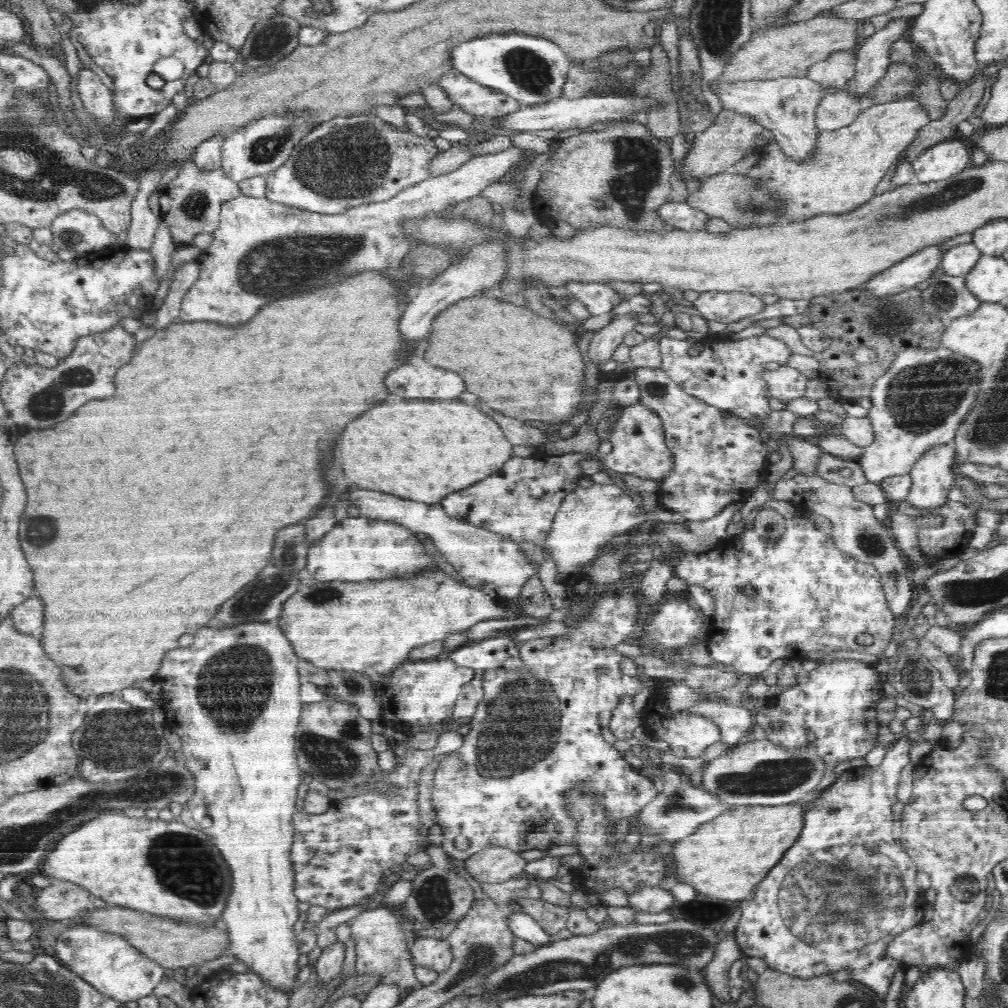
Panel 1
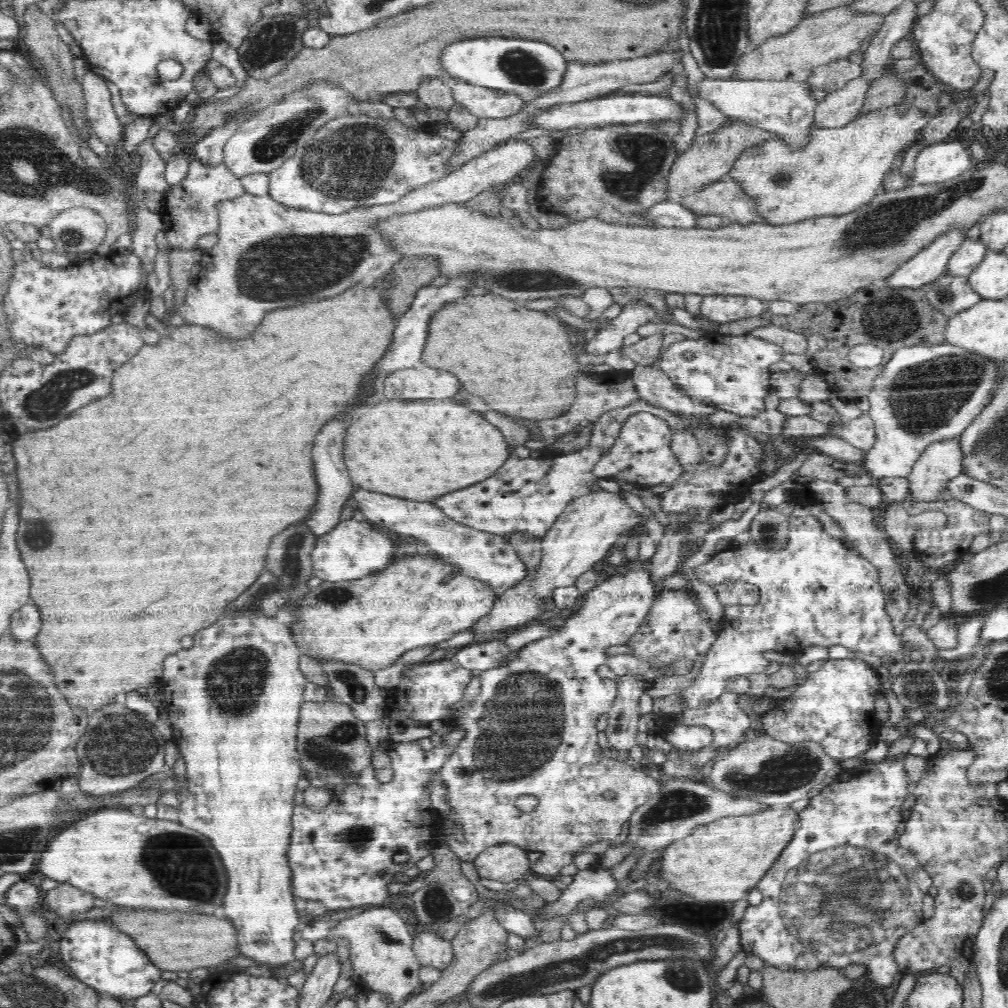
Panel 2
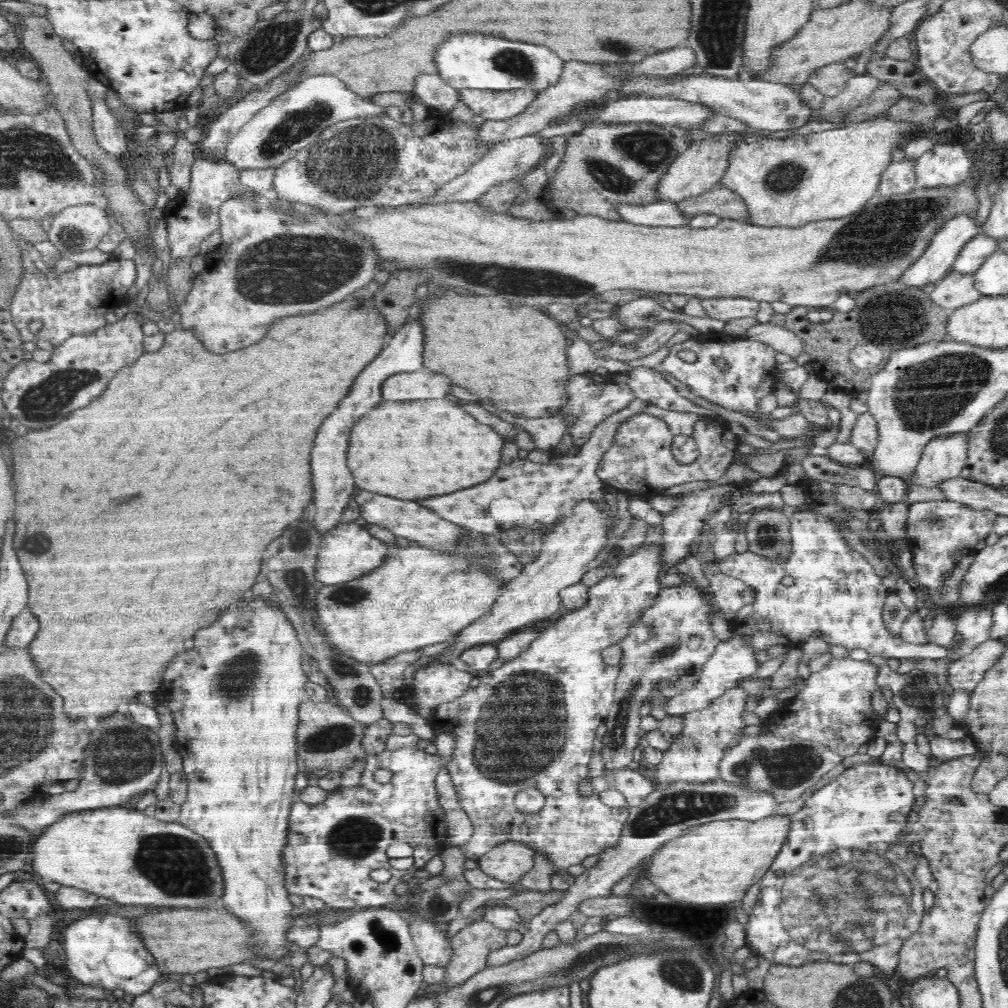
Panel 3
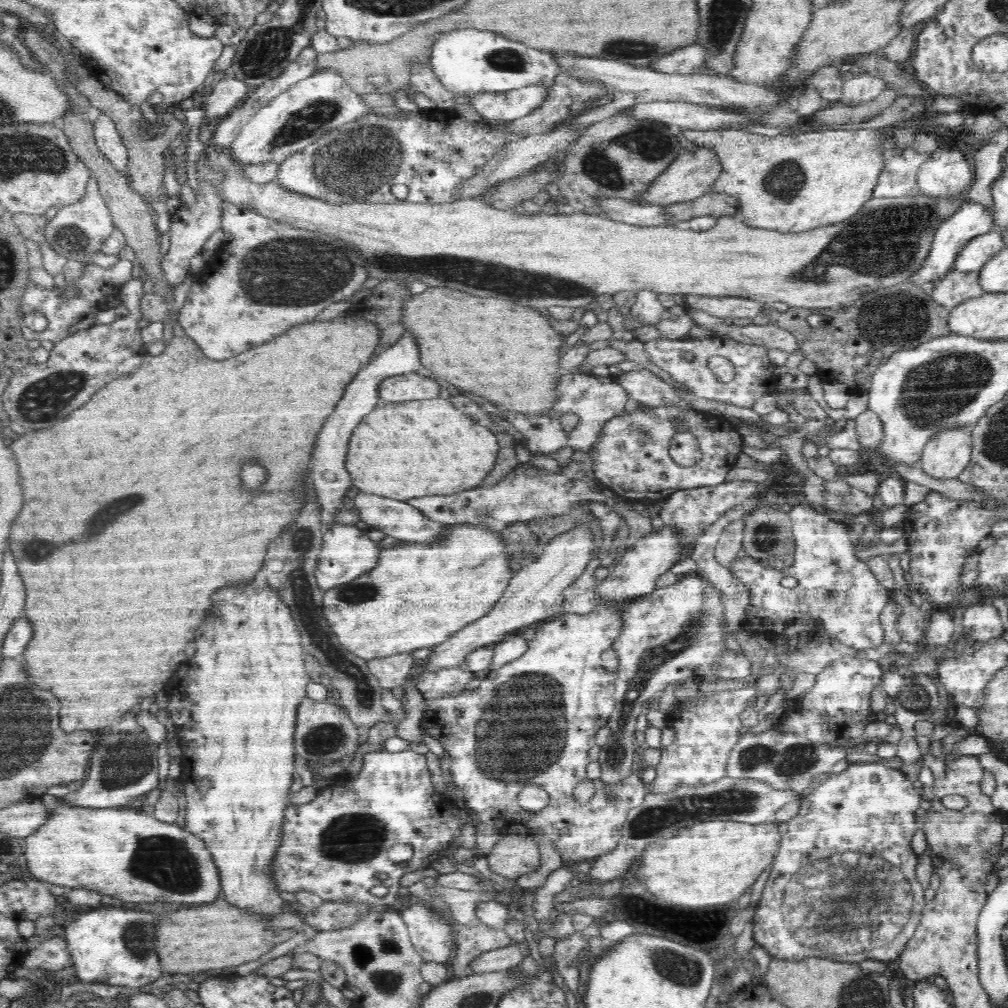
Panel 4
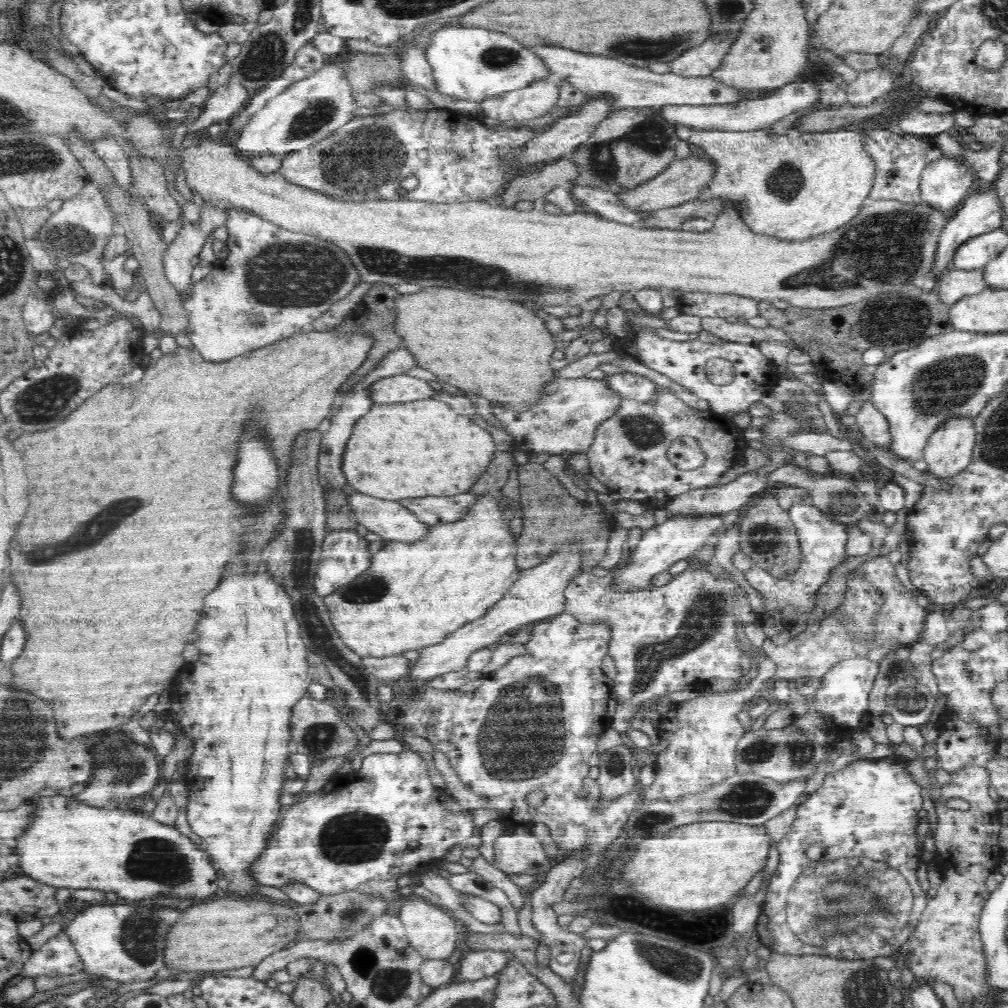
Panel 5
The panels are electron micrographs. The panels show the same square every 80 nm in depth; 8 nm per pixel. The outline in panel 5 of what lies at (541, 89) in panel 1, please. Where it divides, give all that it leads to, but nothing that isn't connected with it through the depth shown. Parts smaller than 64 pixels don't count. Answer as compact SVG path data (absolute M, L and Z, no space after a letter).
M433 26L425 55L433 70L436 92L460 100L482 103L531 82L551 80L545 64L523 44L502 32L488 32L480 27Z

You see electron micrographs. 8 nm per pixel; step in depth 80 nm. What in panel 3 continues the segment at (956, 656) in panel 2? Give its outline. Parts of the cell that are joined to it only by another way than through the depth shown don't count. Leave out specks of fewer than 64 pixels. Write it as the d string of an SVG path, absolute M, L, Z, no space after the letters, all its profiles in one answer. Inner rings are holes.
M797 510L789 517L790 530L792 536L792 556L790 560L784 560L786 564L780 570L780 564L772 562L763 556L758 556L753 552L745 551L743 553L734 552L726 560L716 562L720 572L725 575L738 578L751 589L754 589L755 598L752 604L748 604L740 609L734 620L729 622L733 637L727 642L721 642L710 659L706 660L704 668L701 670L699 680L693 688L686 689L682 694L666 700L665 710L668 715L684 716L688 712L700 711L708 708L708 705L719 696L724 694L725 690L736 687L738 680L749 677L754 674L760 666L756 662L756 652L767 651L771 646L782 645L785 647L800 647L814 634L821 632L822 637L828 645L838 645L847 650L864 649L871 657L882 657L882 659L942 659L953 660L957 655L964 656L972 653L978 646L991 643L990 628L993 625L993 610L983 609L965 609L955 620L957 635L959 639L956 649L936 644L928 643L922 646L908 644L904 642L901 636L894 637L890 635L884 625L882 612L886 598L887 589L883 586L883 578L876 575L874 567L862 557L862 554L854 551L838 527L813 511ZM786 576L794 578L796 584L793 586L783 586L782 579Z

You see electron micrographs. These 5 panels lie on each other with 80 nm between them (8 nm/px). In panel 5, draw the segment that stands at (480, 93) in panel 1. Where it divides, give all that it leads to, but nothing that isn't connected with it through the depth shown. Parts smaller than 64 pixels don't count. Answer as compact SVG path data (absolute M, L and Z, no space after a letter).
M548 79L531 82L513 92L487 98L481 104L483 115L497 121L524 121L544 116L554 108L560 97L560 85Z

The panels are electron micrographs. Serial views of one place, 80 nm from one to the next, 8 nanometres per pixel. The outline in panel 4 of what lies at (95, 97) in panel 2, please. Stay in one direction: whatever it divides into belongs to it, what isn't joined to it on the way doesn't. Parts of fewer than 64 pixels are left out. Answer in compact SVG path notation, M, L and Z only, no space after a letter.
M100 113L93 123L95 144L112 167L122 176L128 174L127 146L123 143L121 135L110 116Z

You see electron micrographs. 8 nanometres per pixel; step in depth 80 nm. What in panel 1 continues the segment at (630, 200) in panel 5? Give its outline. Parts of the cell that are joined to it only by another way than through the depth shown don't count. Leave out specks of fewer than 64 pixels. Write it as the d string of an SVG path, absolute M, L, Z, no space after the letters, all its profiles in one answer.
M723 110L708 129L696 135L688 156L684 158L684 166L680 174L684 179L703 178L705 180L716 174L728 172L753 149L758 149L772 140L772 132L752 121L750 117L736 111Z

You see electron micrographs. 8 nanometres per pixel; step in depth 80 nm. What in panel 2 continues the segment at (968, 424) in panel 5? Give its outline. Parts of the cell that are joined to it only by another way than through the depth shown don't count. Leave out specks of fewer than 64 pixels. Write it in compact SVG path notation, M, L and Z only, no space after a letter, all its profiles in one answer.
M958 438L929 444L912 467L912 472L907 476L910 481L909 499L916 503L938 501L940 493L947 489L948 482L963 473L964 458Z

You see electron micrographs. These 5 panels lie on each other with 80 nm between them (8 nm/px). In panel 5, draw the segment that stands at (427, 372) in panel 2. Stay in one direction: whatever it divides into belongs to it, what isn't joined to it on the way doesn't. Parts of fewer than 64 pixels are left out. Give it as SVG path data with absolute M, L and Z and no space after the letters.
M406 374L388 376L373 382L368 387L369 400L376 404L398 404L427 399L434 394L428 381L411 378Z

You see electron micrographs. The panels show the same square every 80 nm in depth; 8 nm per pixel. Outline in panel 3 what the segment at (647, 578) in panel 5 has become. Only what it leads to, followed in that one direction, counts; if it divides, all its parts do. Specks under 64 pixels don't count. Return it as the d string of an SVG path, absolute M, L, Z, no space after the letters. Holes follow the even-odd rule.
M662 542L642 544L630 556L619 556L615 561L614 572L589 588L589 600L585 608L557 617L557 622L540 631L538 638L520 656L481 673L477 687L470 687L452 702L439 704L436 712L430 716L428 720L433 730L454 734L455 748L447 770L461 807L473 823L474 834L464 846L460 846L467 859L477 861L497 844L516 841L534 850L545 850L554 864L554 872L564 869L564 866L582 865L585 858L614 847L628 820L628 809L644 802L649 794L658 789L654 778L644 777L629 767L614 772L604 771L601 777L594 778L593 793L585 799L578 793L578 784L587 776L592 746L597 737L596 730L609 716L615 693L590 690L614 690L620 666L608 666L602 659L602 650L626 638L631 625L638 622L642 612L654 604L661 590L659 577L664 573ZM530 787L540 790L546 796L546 802L536 813L519 812L515 805L515 794ZM604 790L618 790L624 795L628 807L610 807L602 803L598 794Z

